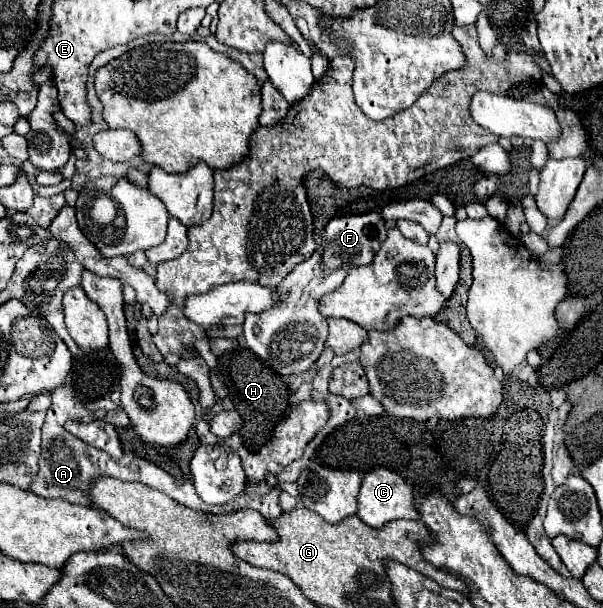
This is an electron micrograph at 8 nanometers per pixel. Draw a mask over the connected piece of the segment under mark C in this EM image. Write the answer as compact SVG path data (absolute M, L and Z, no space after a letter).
M374 468L362 478L356 514L362 522L366 522L368 526L374 526L374 528L380 528L382 524L396 520L396 518L410 518L410 520L420 518L418 510L414 508L414 502L412 502L412 488L406 484L406 480L400 474L396 474L388 468Z

